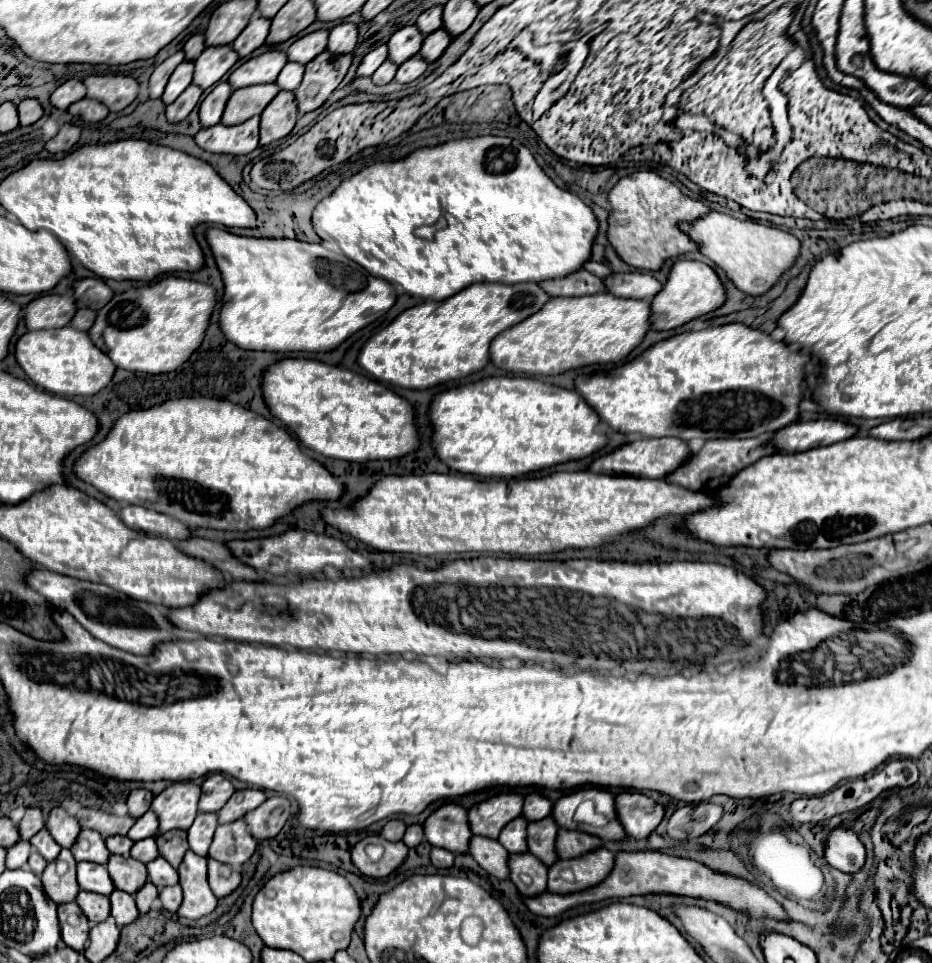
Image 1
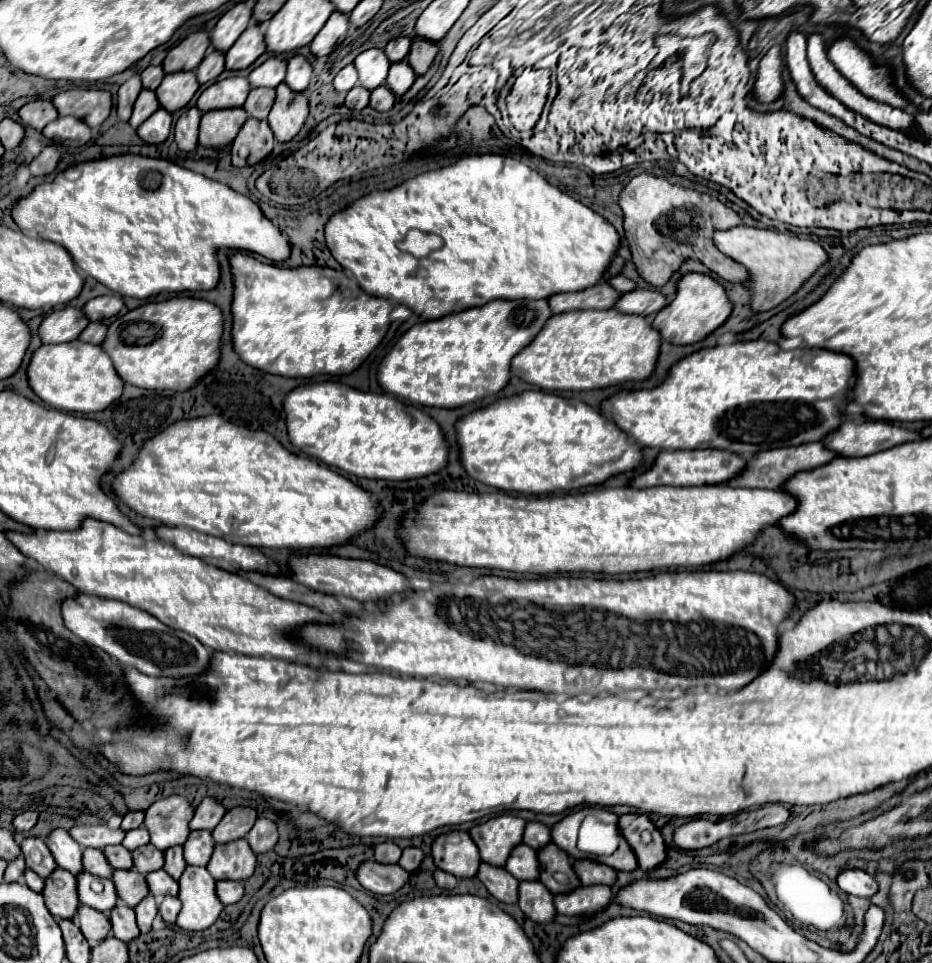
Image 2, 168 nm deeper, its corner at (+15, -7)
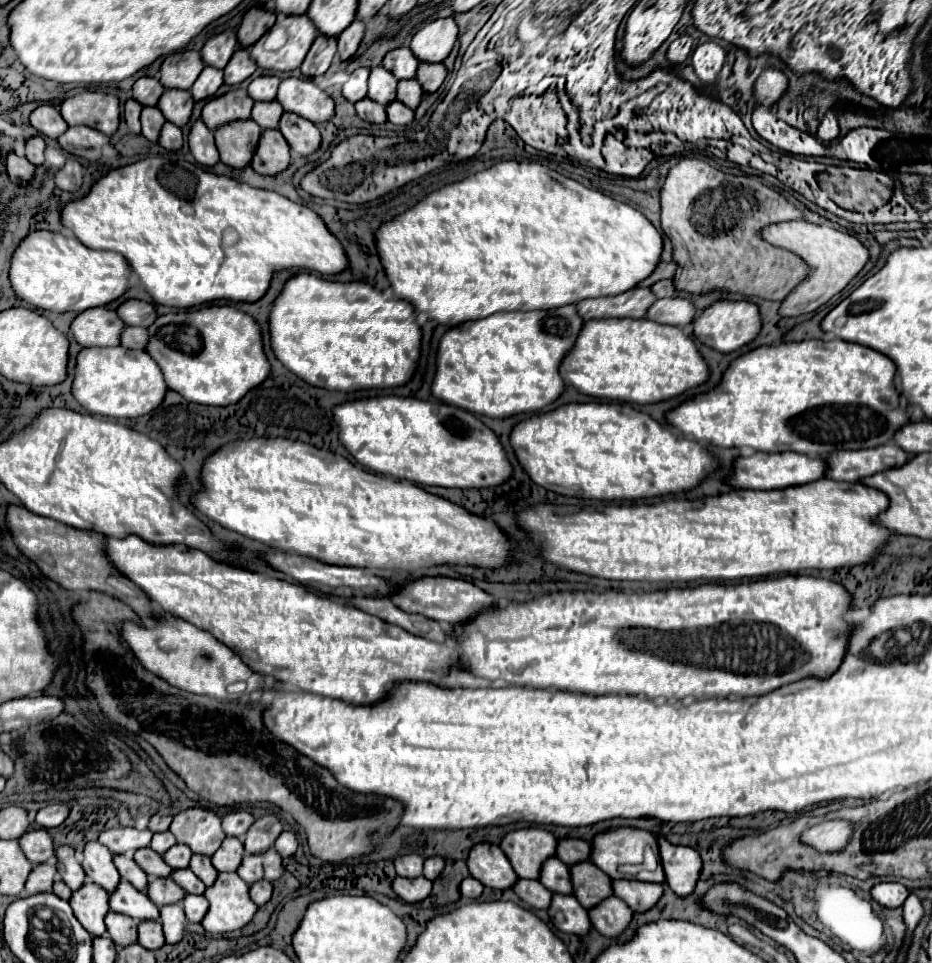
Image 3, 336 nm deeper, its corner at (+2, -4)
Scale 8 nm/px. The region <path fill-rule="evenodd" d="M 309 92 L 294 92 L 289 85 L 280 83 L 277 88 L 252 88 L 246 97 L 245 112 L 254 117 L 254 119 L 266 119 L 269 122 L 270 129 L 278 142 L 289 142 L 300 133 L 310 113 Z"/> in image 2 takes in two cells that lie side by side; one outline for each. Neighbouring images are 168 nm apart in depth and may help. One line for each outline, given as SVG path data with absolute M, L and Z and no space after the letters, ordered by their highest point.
M284 82L276 88L276 99L266 121L278 142L289 142L300 133L310 113L309 92L294 92Z
M252 88L246 97L245 112L254 119L266 119L276 99L276 88Z

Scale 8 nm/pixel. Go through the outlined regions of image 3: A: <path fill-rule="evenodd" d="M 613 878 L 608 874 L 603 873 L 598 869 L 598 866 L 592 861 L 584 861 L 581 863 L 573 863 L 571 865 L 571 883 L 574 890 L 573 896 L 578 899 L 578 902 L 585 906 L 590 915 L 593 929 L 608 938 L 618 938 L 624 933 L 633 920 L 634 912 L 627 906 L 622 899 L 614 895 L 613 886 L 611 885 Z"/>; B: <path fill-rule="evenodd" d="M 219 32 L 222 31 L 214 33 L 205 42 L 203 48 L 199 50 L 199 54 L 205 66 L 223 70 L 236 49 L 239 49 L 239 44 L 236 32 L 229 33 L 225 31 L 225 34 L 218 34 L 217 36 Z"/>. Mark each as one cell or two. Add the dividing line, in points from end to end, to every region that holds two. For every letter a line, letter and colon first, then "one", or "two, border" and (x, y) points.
A: two, border (613, 895), (610, 894), (603, 898), (588, 912)
B: one

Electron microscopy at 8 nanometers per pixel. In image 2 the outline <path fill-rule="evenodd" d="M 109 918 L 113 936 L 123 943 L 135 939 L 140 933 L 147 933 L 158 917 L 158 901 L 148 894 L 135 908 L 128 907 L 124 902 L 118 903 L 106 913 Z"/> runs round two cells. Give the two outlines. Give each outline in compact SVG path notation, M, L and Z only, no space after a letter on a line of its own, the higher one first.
M148 894L140 903L137 903L133 912L136 912L136 923L140 933L147 933L151 930L151 925L158 917L158 901Z
M118 900L118 903L106 913L109 918L113 936L123 943L135 939L140 934L136 923L136 912L132 907L128 907L124 902Z

